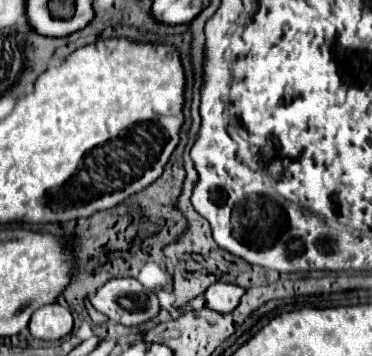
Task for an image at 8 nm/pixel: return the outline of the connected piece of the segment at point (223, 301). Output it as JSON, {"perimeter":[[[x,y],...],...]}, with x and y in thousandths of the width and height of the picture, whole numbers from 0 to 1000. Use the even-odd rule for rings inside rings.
{"perimeter":[[[570,798],[554,826],[554,865],[575,871],[575,876],[624,876],[651,837],[656,815],[634,798]]]}

